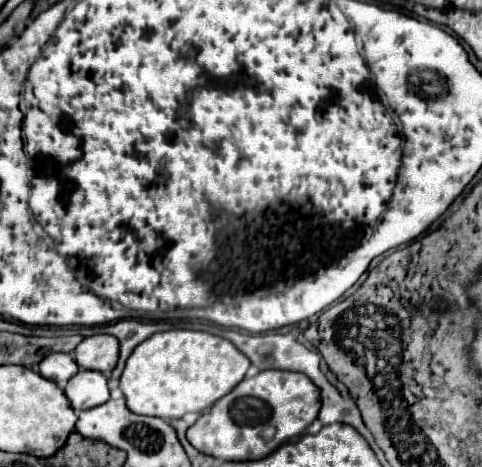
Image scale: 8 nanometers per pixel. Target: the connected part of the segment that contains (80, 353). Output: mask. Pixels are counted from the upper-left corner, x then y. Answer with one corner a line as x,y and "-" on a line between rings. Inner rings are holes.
96,334
84,338
76,350
74,358
84,370
98,370
110,374
118,362
118,340
110,334

